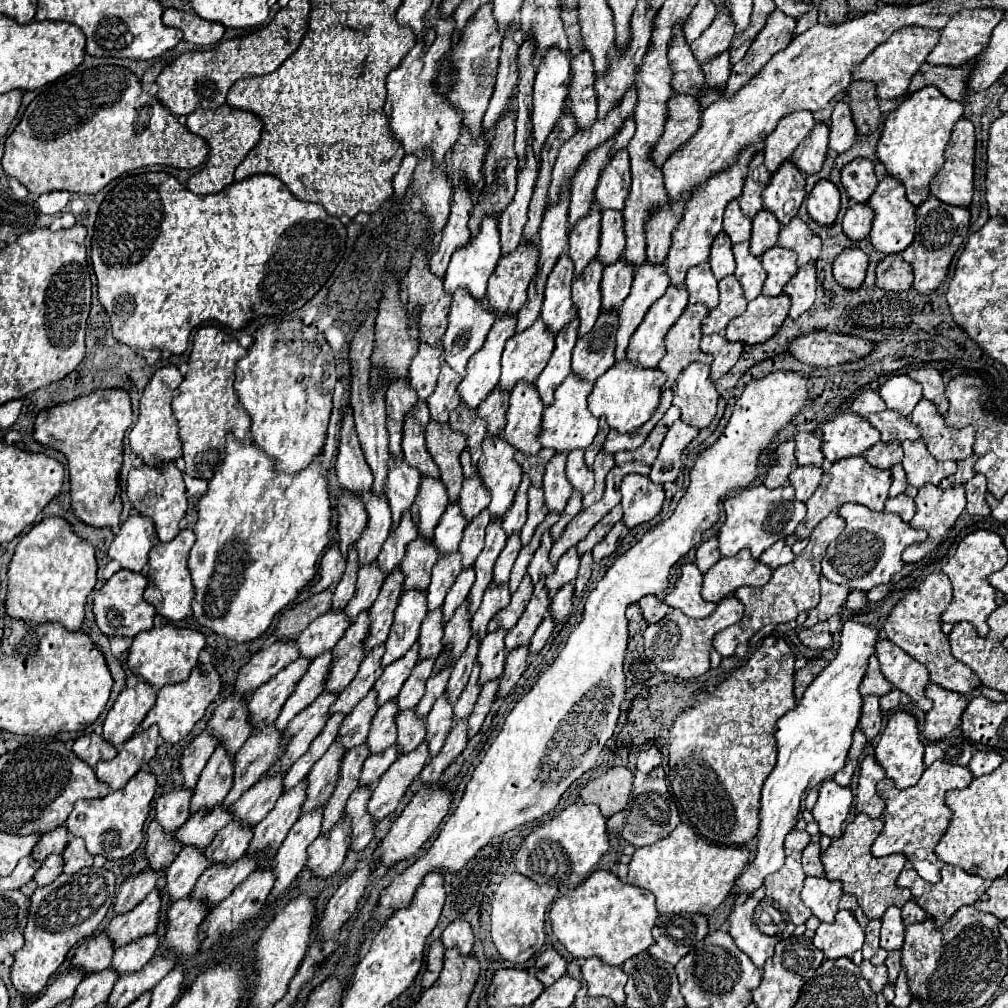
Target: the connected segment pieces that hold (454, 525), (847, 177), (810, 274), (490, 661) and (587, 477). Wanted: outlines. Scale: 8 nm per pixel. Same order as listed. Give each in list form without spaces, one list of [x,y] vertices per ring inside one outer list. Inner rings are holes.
[[[450,501],[446,513],[442,515],[442,521],[438,523],[438,529],[434,529],[434,545],[438,547],[438,553],[458,551],[458,543],[462,539],[466,523],[468,521],[462,517],[458,501]]]
[[[854,159],[842,169],[840,183],[844,185],[850,199],[854,199],[856,203],[866,203],[878,187],[874,163],[868,159]]]
[[[804,265],[798,269],[798,273],[784,285],[784,293],[792,299],[790,317],[802,315],[816,297],[816,269],[814,265]]]
[[[498,629],[494,633],[488,633],[478,651],[478,661],[480,661],[480,685],[486,681],[492,681],[502,675],[504,671],[504,659],[506,659],[506,649],[504,649],[504,637],[506,631]]]
[[[576,449],[568,453],[568,465],[566,465],[568,481],[574,485],[574,491],[580,491],[582,495],[590,493],[594,487],[594,473],[584,463],[584,451]]]

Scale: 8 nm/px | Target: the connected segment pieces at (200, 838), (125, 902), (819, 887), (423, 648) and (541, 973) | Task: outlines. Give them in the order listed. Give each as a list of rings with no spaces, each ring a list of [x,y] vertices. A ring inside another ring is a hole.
[[[218,805],[218,809],[210,809],[212,813],[192,813],[188,821],[176,831],[176,839],[184,845],[196,845],[196,847],[208,847],[224,825],[230,823],[230,809],[224,805]]]
[[[146,869],[130,879],[126,879],[120,889],[118,889],[118,897],[114,903],[114,913],[126,913],[130,909],[134,909],[134,905],[138,905],[158,883],[160,877],[166,875],[166,869],[154,871],[154,869]]]
[[[806,877],[804,889],[802,889],[802,901],[812,909],[812,913],[820,921],[834,923],[840,897],[842,897],[840,881],[828,881],[824,877],[822,879]]]
[[[442,607],[430,611],[426,615],[426,619],[422,621],[422,629],[420,629],[420,659],[438,655],[442,651],[442,629],[444,629],[444,617],[442,617]]]
[[[546,949],[538,959],[536,959],[536,965],[534,965],[534,971],[536,971],[536,977],[542,985],[550,987],[554,985],[564,973],[566,973],[566,961],[564,957],[554,951],[554,949]]]

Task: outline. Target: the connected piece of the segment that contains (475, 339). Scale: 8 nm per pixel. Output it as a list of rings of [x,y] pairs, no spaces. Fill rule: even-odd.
[[[456,289],[454,299],[452,299],[452,307],[450,307],[450,315],[448,315],[448,329],[442,337],[444,361],[456,373],[466,375],[466,363],[478,349],[482,349],[484,339],[486,339],[494,319],[496,317],[494,317],[494,313],[490,313],[490,305],[486,305],[486,301],[478,301],[476,297],[470,297],[470,293],[466,293],[466,289]]]

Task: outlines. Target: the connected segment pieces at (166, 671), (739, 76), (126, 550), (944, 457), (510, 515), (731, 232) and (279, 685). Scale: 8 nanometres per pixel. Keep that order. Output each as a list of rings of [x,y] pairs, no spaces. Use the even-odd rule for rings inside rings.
[[[174,625],[154,627],[150,631],[142,631],[134,637],[128,649],[128,669],[140,675],[152,687],[164,687],[166,683],[180,683],[184,681],[194,665],[198,663],[198,653],[204,649],[206,637],[194,629],[180,629]]]
[[[778,9],[770,13],[770,21],[766,21],[758,37],[752,41],[746,57],[732,67],[724,95],[732,97],[744,83],[748,83],[754,77],[754,73],[758,73],[758,69],[766,65],[766,61],[772,59],[774,53],[786,49],[786,45],[792,41],[794,27],[794,17],[786,17]]]
[[[130,515],[122,525],[120,533],[110,545],[110,559],[118,561],[122,569],[142,571],[148,563],[148,551],[158,543],[154,523],[142,515]]]
[[[922,399],[910,415],[910,421],[920,429],[922,441],[938,461],[962,461],[972,455],[974,429],[964,427],[960,431],[944,425],[944,417],[936,411],[934,403]]]
[[[522,475],[522,483],[514,495],[514,503],[512,503],[510,511],[506,511],[506,517],[502,519],[502,529],[506,531],[506,535],[520,531],[526,521],[526,505],[528,505],[526,491],[528,491],[528,487],[530,487],[530,477]]]
[[[736,199],[730,201],[724,213],[724,233],[732,239],[732,243],[742,243],[750,239],[750,229],[752,229],[752,223],[742,213],[738,201]]]
[[[300,657],[294,663],[290,663],[286,669],[282,669],[276,677],[272,677],[268,683],[264,683],[254,691],[248,703],[254,727],[260,721],[266,721],[266,723],[276,721],[282,705],[286,703],[286,697],[294,691],[294,685],[300,681],[302,673],[306,673],[308,665],[310,661],[306,661],[306,657]]]

